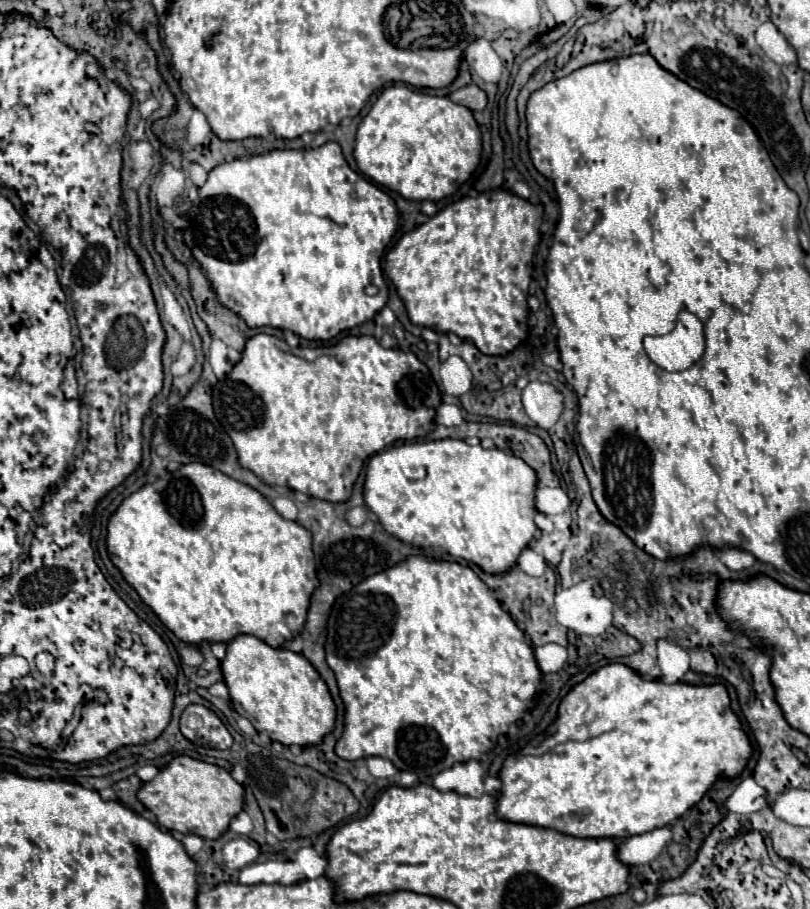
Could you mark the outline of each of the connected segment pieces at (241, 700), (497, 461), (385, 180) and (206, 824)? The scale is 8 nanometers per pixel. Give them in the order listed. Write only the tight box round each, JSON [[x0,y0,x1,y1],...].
[[221,635,335,747],[363,439,537,573],[353,85,481,201],[137,755,243,839]]

